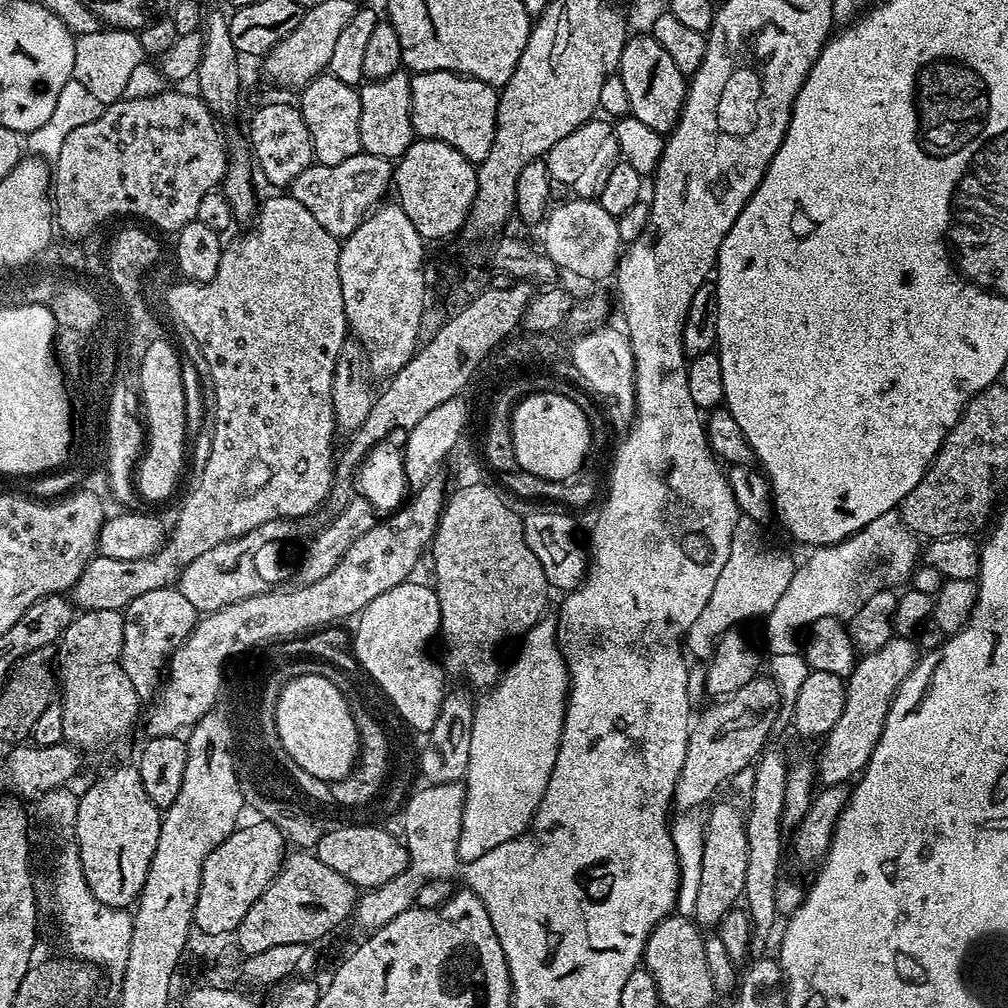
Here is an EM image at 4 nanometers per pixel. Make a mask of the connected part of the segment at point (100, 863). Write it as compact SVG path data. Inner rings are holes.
M134 766L116 768L79 793L75 851L94 897L108 907L131 909L140 899L154 850L158 850L161 809L150 802Z

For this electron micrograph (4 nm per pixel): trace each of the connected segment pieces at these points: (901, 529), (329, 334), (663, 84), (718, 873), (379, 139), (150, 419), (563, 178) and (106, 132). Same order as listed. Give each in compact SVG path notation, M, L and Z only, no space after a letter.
M889 514L882 518L876 518L862 530L855 532L848 539L832 545L817 545L804 563L800 562L796 572L792 576L786 592L778 599L776 606L767 614L764 623L766 632L766 644L776 658L783 658L786 654L799 653L802 642L798 640L798 632L801 628L811 627L818 618L838 617L840 619L850 618L857 612L858 606L867 595L868 586L866 578L873 564L884 564L887 572L896 577L904 579L909 577L917 565L920 556L919 539L909 531L898 514Z
M272 194L268 201L261 203L258 215L255 217L252 229L245 236L240 236L231 245L225 247L222 258L218 262L218 274L210 278L205 284L179 282L168 292L168 308L172 316L192 335L194 343L200 347L200 356L204 359L203 367L206 369L207 379L210 381L210 392L216 395L216 425L212 428L212 449L204 460L204 469L200 472L200 481L196 489L184 500L180 508L180 521L167 533L166 539L160 549L152 556L138 558L137 560L119 560L95 555L84 567L84 572L71 589L70 596L77 609L89 612L90 610L123 610L127 608L134 598L147 594L150 590L158 590L175 585L180 579L180 572L198 554L206 554L206 550L214 550L227 540L238 538L258 526L271 520L295 521L296 516L308 516L316 507L318 509L325 503L330 494L333 479L334 452L332 456L332 439L336 436L336 423L338 417L332 405L332 387L334 386L334 366L338 362L338 354L342 350L345 340L349 339L348 319L342 306L342 282L338 282L338 254L341 241L331 236L314 219L314 214L302 206L291 194Z
M650 34L644 36L629 35L620 55L618 81L624 87L624 96L628 99L630 114L650 126L650 130L661 134L671 132L682 114L684 100L688 96L688 80L685 73L674 66L670 54L658 46L658 42Z
M726 802L713 803L709 816L705 817L704 852L702 854L702 870L700 887L696 895L692 918L697 927L707 930L720 925L720 922L743 897L746 880L746 861L749 851L746 847L744 816L737 808Z
M404 70L390 74L381 80L369 80L359 85L362 115L358 118L358 134L363 151L395 162L412 145L414 133L410 106L411 89L412 76Z
M164 338L151 341L141 360L139 403L146 429L146 447L135 469L134 483L144 502L170 499L184 468L184 439L189 439L190 433L186 426L186 394L182 386L181 363L182 357L176 353L175 346L167 344Z
M593 118L587 120L578 130L573 130L548 151L548 173L557 185L565 184L573 197L590 200L599 197L602 186L606 186L606 178L610 178L610 170L620 160L620 143L616 137L616 129L611 123Z
M165 90L158 94L154 94L153 97L148 98L123 98L118 101L114 101L113 104L107 105L105 107L104 112L98 118L94 118L94 122L86 122L86 126L78 126L78 130L73 130L70 135L66 137L66 142L62 145L62 154L58 154L58 158L54 162L54 224L57 229L60 228L65 232L63 234L69 241L72 242L80 242L80 239L83 236L88 236L92 231L95 230L96 227L99 226L100 223L104 224L105 222L111 221L112 218L108 215L108 212L115 212L118 218L127 217L127 213L124 208L136 208L136 196L148 196L148 192L211 192L213 190L219 189L221 187L224 175L226 174L226 170L228 169L228 161L230 159L230 148L227 148L224 145L224 136L220 133L220 128L216 125L217 117L211 112L211 110L204 104L203 100L200 99L199 95L184 92L181 90L175 90L175 92L171 92L171 90Z

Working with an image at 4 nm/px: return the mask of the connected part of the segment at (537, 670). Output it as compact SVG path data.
M542 618L523 637L524 645L520 648L520 653L516 656L516 661L512 665L507 665L506 671L501 675L498 683L487 693L484 701L475 705L473 714L473 730L470 739L470 760L466 783L468 789L464 792L464 813L460 816L460 828L458 824L458 835L455 837L456 855L461 861L477 860L482 858L494 846L502 846L502 842L510 842L515 836L520 836L528 829L532 822L532 815L538 810L538 802L542 802L542 794L546 794L546 782L550 782L550 770L554 770L554 758L556 751L560 748L560 732L564 728L564 705L568 695L568 667L564 665L564 654L560 651L558 643L558 624L555 619Z

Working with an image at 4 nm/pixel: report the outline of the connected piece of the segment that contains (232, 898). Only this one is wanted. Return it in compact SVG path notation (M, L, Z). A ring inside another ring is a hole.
M260 818L257 824L237 827L209 854L202 866L202 886L194 906L193 925L206 934L236 932L243 916L280 872L286 841L278 826Z

